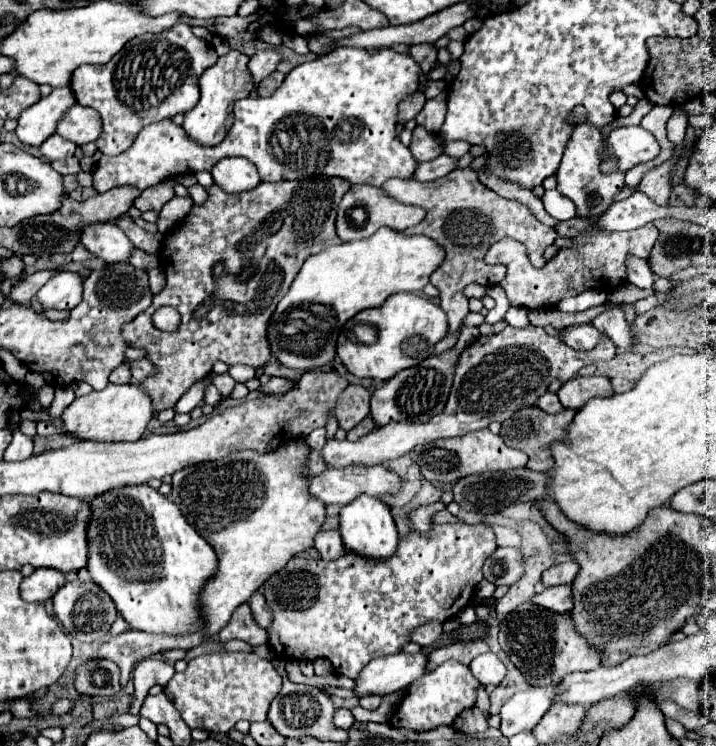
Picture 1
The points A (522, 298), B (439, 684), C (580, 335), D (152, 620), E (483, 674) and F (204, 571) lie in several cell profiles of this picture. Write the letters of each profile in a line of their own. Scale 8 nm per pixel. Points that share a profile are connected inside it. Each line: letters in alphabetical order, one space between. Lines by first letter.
A
B
C
D F
E

